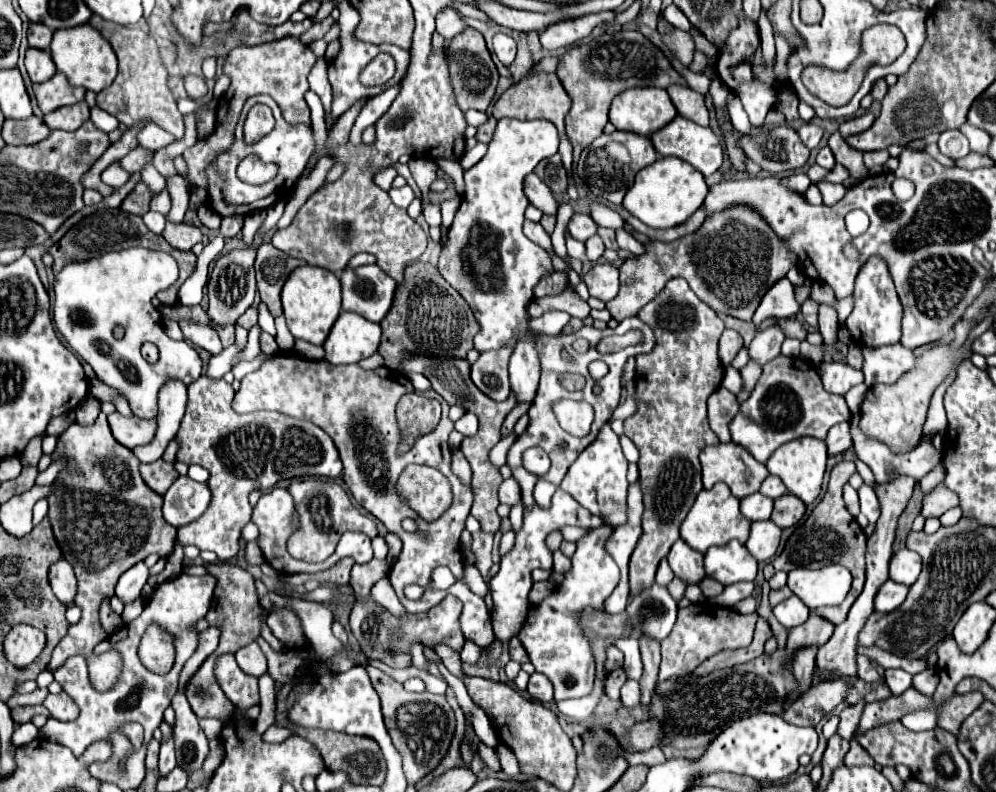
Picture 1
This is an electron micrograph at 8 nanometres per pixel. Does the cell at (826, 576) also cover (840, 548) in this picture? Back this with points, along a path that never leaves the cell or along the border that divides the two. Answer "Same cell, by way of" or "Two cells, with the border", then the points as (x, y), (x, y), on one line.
Two cells, with the border (814, 612), (819, 608), (841, 605), (846, 600), (851, 589), (853, 577), (850, 570), (846, 569), (843, 565), (830, 562)

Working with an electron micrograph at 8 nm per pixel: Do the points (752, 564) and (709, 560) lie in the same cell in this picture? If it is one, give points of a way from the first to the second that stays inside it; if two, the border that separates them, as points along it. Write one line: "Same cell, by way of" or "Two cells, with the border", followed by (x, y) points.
Same cell, by way of (731, 563)

